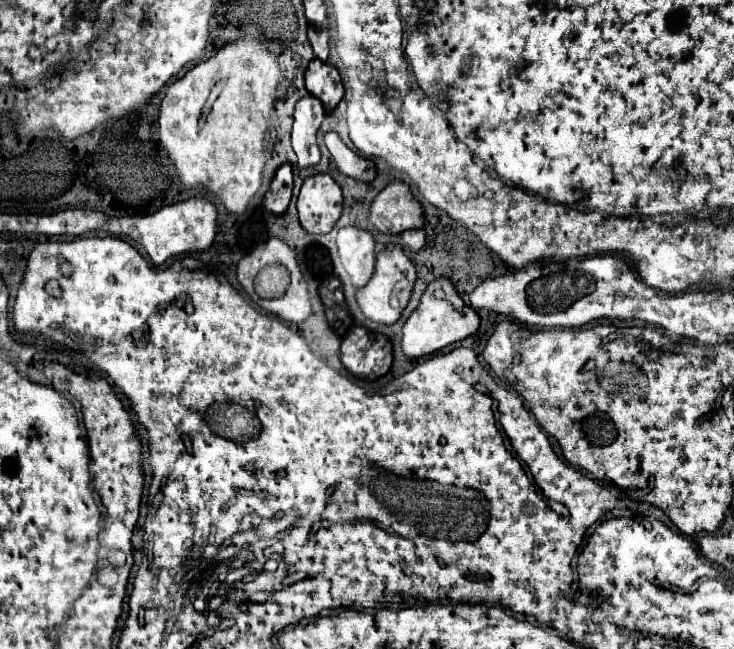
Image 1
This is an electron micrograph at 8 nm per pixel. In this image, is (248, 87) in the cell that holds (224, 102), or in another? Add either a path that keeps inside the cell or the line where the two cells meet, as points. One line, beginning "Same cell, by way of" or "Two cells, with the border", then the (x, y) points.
Same cell, by way of (239, 97)

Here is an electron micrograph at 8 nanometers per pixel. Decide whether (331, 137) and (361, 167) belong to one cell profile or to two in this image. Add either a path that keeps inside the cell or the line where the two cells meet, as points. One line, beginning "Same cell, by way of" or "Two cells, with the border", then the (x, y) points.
Same cell, by way of (346, 156)

